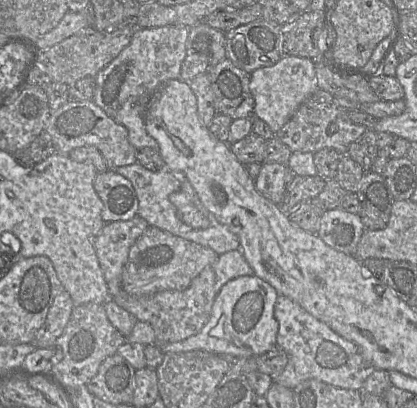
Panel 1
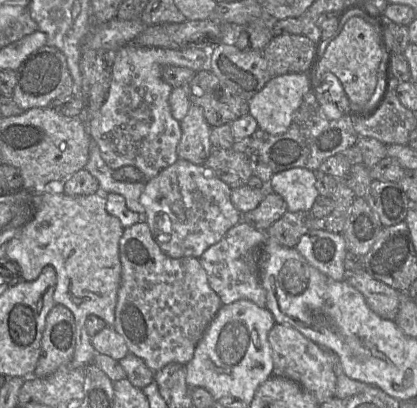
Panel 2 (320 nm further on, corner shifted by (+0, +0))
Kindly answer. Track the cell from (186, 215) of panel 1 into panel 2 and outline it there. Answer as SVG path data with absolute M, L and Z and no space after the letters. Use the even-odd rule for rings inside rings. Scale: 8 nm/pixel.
M178 159L157 176L146 181L140 202L145 208L147 224L160 249L171 258L199 258L210 246L219 242L229 229L242 221L242 214L231 201L232 189L203 164Z

